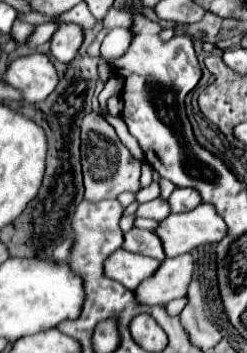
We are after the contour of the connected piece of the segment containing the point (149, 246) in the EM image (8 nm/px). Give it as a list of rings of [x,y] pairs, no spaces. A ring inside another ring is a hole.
[[[133,227],[131,231],[127,231],[123,247],[131,253],[141,253],[141,255],[147,255],[147,257],[155,257],[159,261],[165,259],[161,239],[155,235],[155,231],[149,231],[149,229]]]

